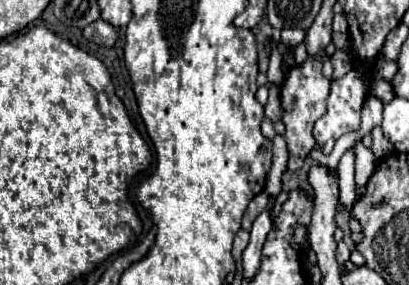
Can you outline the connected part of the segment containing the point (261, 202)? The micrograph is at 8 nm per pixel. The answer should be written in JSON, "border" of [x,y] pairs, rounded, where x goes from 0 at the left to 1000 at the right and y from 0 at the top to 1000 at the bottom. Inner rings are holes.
{"border":[[[636,677],[631,691],[621,691],[621,705],[611,705],[611,719],[606,719],[606,733],[601,733],[601,761],[592,768],[592,804],[597,804],[597,811],[611,811],[616,775],[621,775],[626,754],[641,747],[650,726],[655,726],[655,684],[650,684],[650,677]]]}

